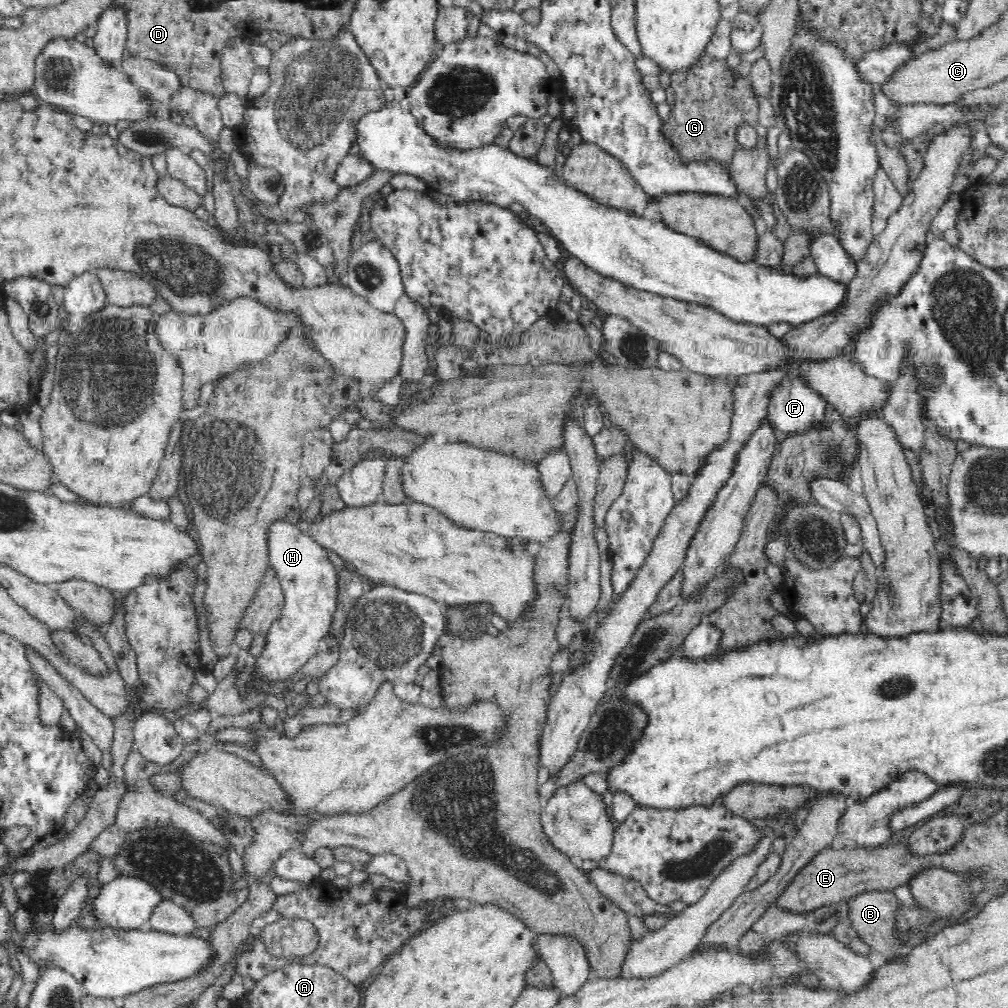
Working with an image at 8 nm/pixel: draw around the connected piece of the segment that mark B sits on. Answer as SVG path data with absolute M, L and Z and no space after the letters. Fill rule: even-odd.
M869 891L850 899L847 904L848 923L872 950L880 952L886 960L890 961L895 959L896 956L900 956L900 954L896 954L896 951L904 946L906 940L893 936L892 921L896 914L896 908L900 904L893 891Z

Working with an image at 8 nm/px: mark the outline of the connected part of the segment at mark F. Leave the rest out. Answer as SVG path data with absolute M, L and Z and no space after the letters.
M789 376L772 392L766 418L776 431L798 434L816 428L814 424L826 416L826 406L827 400L811 388L807 376Z

